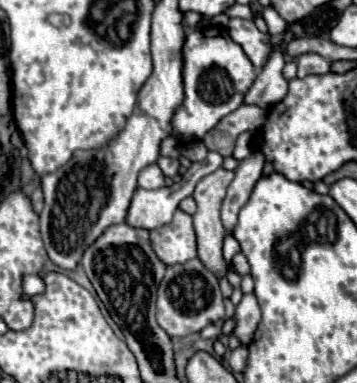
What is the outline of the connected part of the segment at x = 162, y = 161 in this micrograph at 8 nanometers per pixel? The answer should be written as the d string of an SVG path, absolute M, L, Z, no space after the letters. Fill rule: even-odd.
M160 156L160 158L158 158L158 166L160 166L160 170L164 172L164 176L168 176L168 178L176 178L180 162L178 162L176 158L164 158L164 156Z

